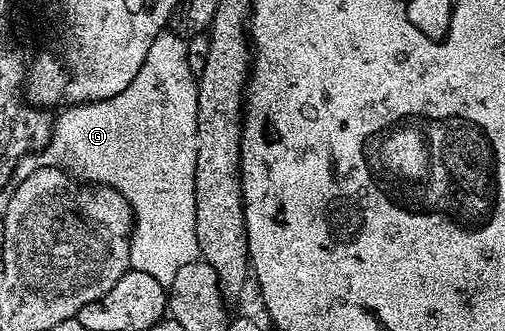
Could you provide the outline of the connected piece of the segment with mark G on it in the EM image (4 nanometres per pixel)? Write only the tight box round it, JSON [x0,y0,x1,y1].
[55,31,198,286]

